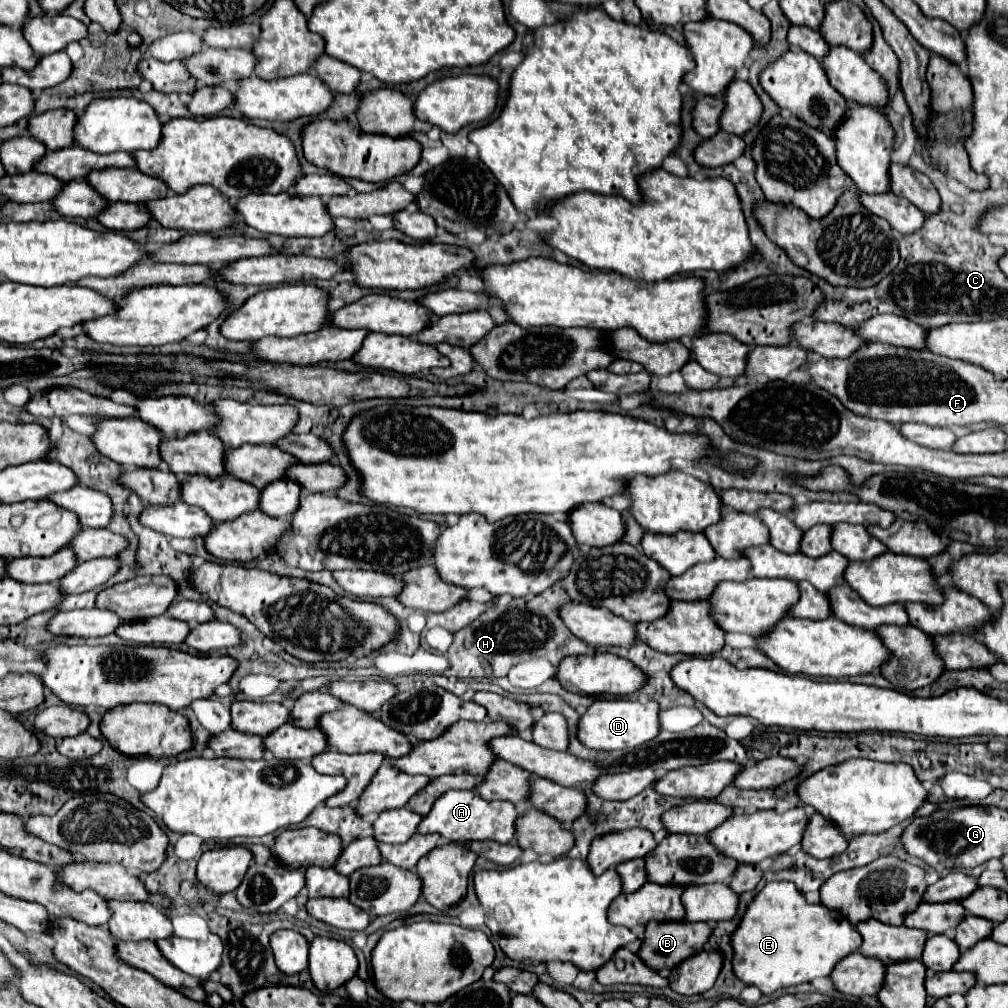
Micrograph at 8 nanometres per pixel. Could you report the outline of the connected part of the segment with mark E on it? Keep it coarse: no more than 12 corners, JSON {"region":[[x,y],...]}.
{"region":[[768,883],[732,935],[764,995],[830,975],[856,927]]}

